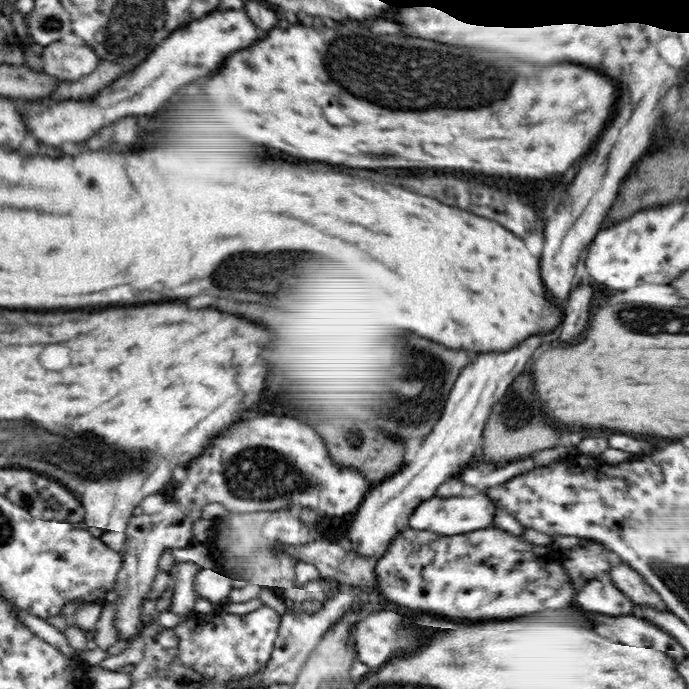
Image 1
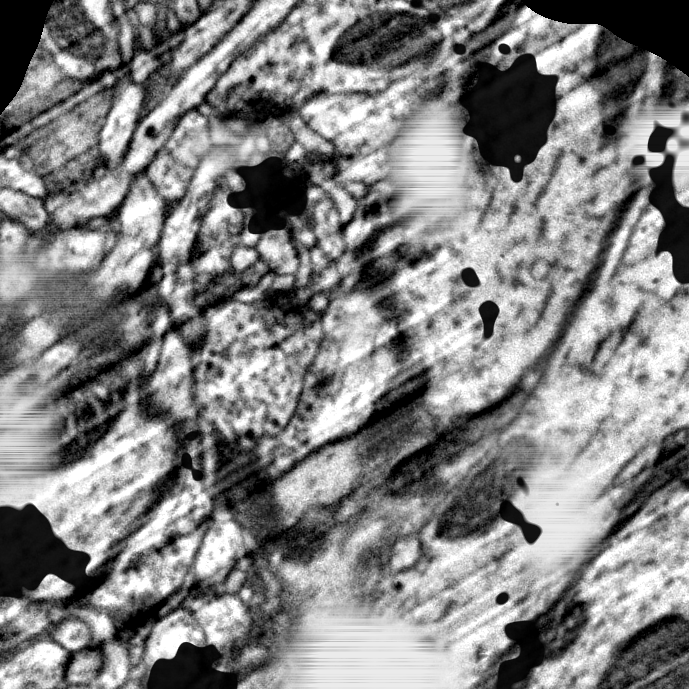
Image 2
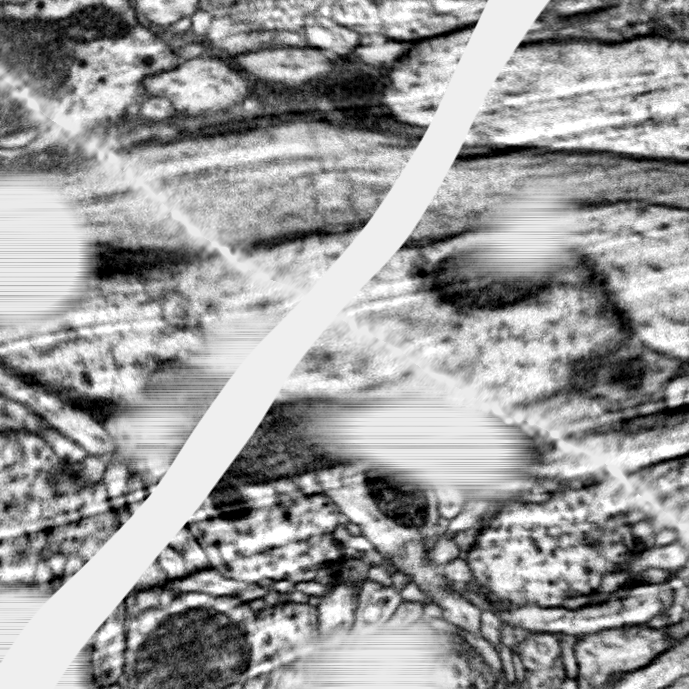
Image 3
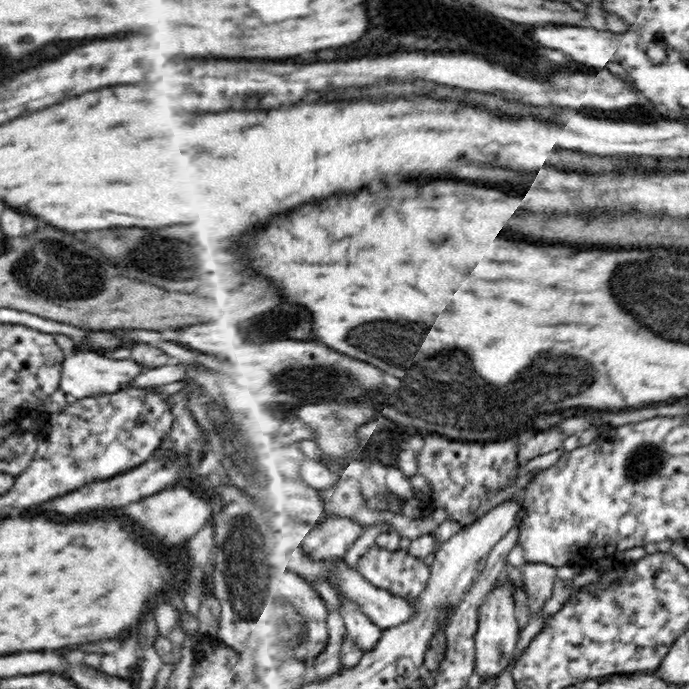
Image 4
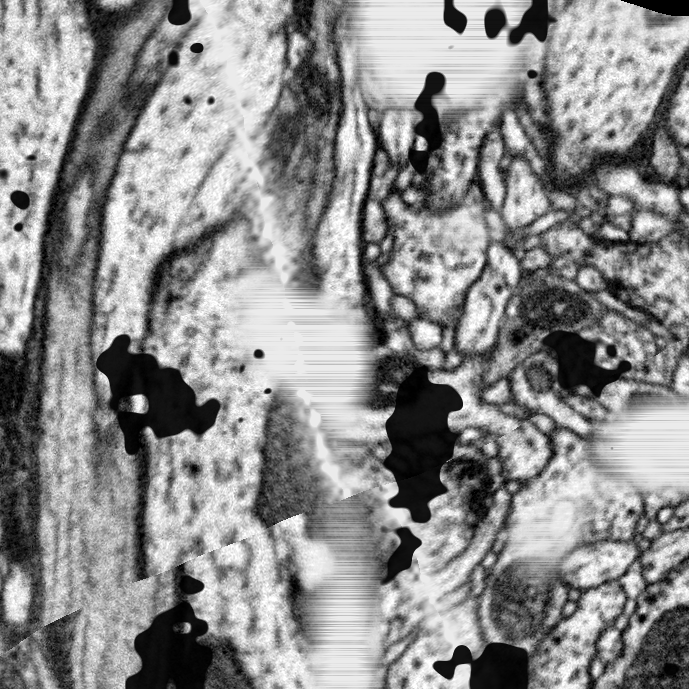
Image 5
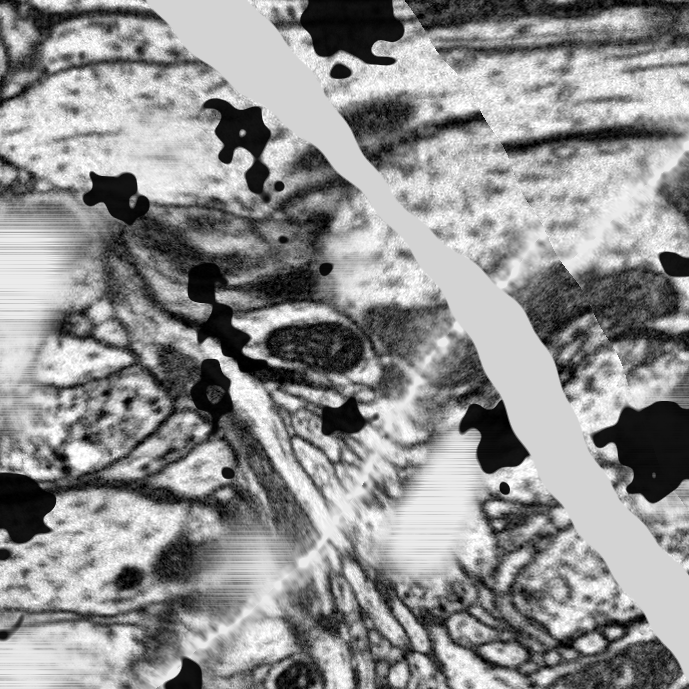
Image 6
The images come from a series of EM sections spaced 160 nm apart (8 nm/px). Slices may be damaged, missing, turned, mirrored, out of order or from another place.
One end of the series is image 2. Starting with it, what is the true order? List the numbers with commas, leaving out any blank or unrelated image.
2, 1, 6, 4, 5, 3

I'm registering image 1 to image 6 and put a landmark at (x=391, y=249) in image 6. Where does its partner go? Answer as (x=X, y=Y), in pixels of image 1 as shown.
(x=233, y=375)

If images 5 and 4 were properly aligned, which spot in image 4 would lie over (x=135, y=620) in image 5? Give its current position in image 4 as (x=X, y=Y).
(x=608, y=217)

